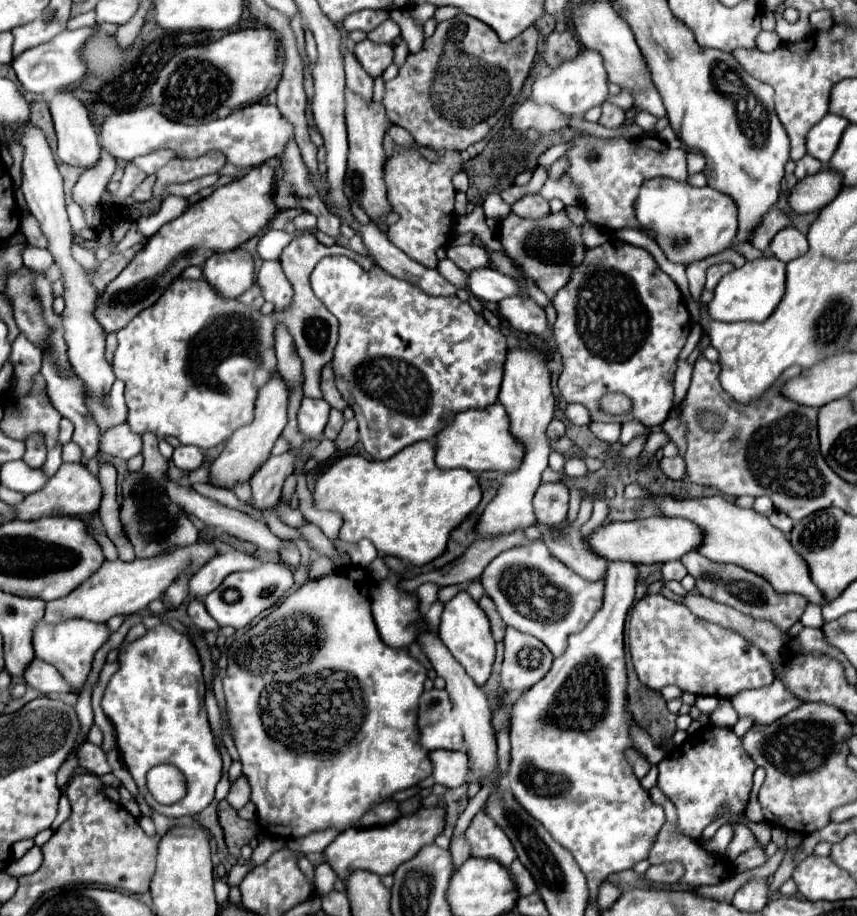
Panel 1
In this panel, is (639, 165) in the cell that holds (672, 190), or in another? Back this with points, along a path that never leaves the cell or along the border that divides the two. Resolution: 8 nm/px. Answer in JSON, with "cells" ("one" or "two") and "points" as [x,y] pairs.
{"cells":"two","points":[[641,228],[639,222],[637,222],[634,209],[634,203],[639,195],[641,186],[647,180],[658,177],[667,177],[678,181],[687,180]]}

